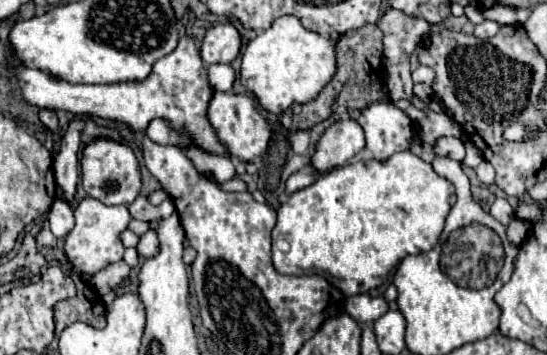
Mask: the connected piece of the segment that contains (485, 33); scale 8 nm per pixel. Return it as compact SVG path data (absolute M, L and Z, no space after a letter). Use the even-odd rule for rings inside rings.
M485 20L485 22L481 22L479 26L475 26L475 36L479 36L479 38L491 38L491 36L495 36L497 32L499 32L499 28L501 28L501 24L499 22L495 22L495 20Z

